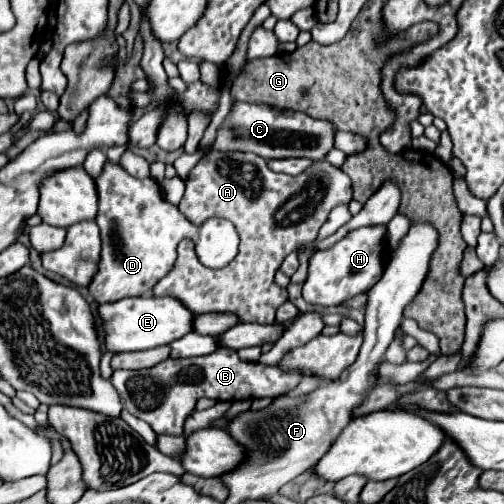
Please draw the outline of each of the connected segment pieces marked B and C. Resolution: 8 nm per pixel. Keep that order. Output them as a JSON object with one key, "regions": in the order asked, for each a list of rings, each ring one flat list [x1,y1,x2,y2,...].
{"regions":[[[220,348,214,354,198,358,168,358,146,370,114,370,110,380,130,414,148,422,156,434,180,436,184,420,194,412,198,398,222,402,274,398,296,388,302,376,296,372,282,372,278,366,244,362,238,358,236,350]],[[234,102,228,118,218,128,218,136,214,142,214,150,240,150,254,152,266,160,270,158,310,158,322,160,330,148,334,148,334,136,338,128,328,120,316,120,302,112,278,110,258,104]]]}

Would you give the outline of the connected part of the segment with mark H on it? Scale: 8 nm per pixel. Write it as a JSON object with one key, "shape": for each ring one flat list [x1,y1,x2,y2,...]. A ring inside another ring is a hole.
{"shape":[[366,226,348,232,326,250,316,250,308,260,308,278,302,286,302,298,314,306,340,306,356,294,368,292,384,274,386,226]]}

